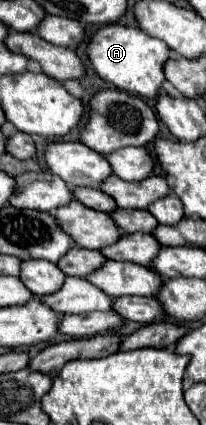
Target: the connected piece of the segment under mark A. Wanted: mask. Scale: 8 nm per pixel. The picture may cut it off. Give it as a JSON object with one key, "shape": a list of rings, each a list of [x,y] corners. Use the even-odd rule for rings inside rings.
{"shape":[[[109,24],[93,36],[87,52],[95,72],[119,90],[127,90],[143,98],[157,98],[161,94],[161,84],[165,82],[163,68],[169,60],[169,46],[163,40],[149,36],[139,28]]]}

